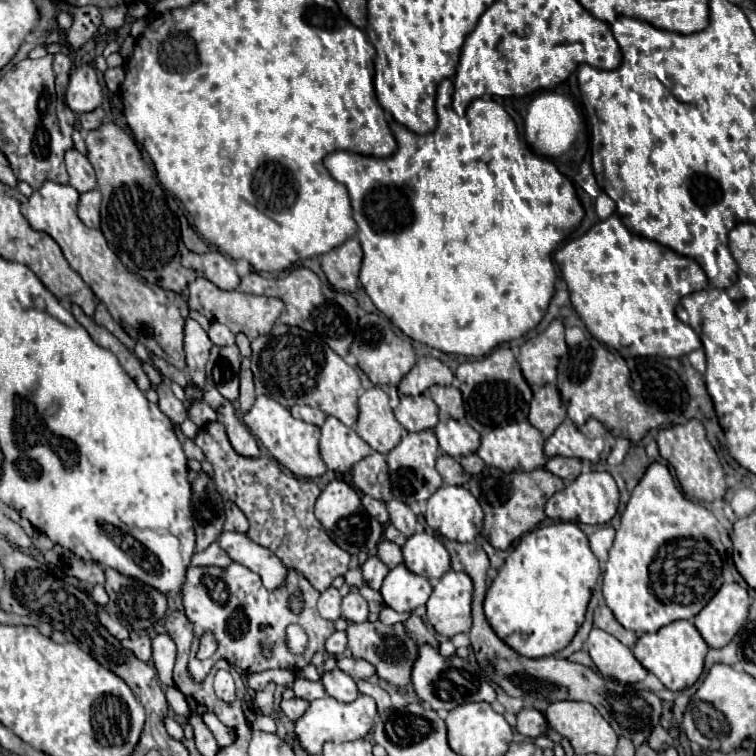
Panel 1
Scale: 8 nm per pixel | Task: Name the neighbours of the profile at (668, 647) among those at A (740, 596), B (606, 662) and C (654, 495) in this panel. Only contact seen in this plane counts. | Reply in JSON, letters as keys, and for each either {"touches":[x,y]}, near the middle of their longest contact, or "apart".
{"A":{"touches":[700,634]},"B":{"touches":[639,661]},"C":{"touches":[665,625]}}

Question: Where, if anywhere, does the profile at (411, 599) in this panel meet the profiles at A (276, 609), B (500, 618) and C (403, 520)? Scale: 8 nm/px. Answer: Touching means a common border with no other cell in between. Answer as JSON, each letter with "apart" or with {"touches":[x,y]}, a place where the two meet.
{"A":"apart","B":"apart","C":"apart"}

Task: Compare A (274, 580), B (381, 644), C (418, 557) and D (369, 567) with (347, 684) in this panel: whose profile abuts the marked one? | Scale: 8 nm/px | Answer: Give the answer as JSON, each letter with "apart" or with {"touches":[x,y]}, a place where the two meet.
{"A":"apart","B":"apart","C":"apart","D":"apart"}

